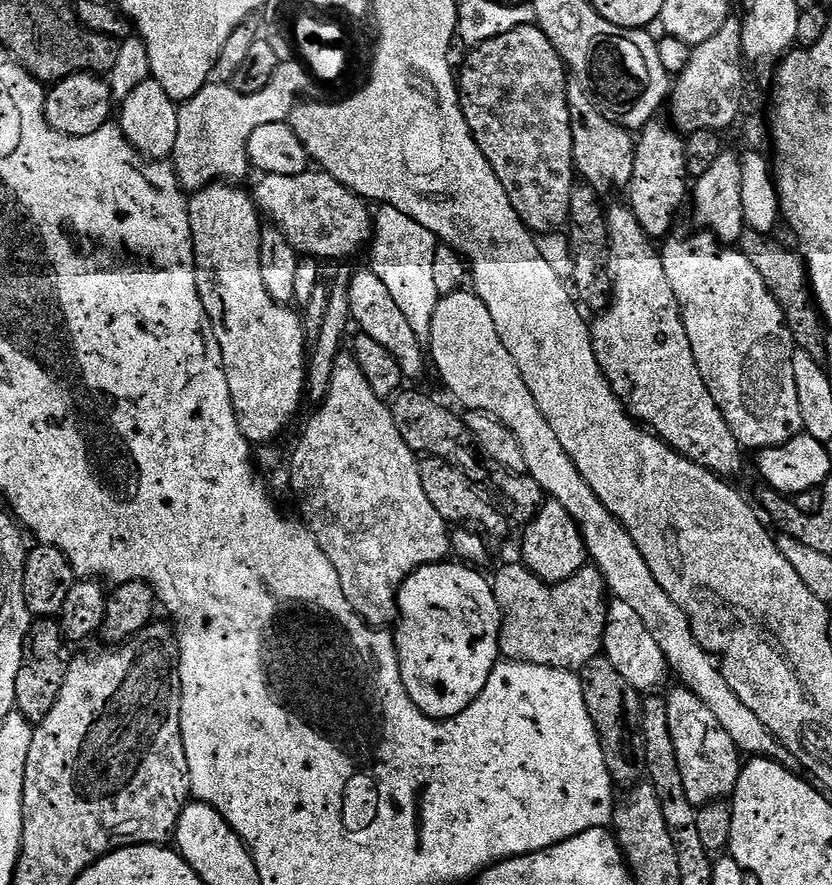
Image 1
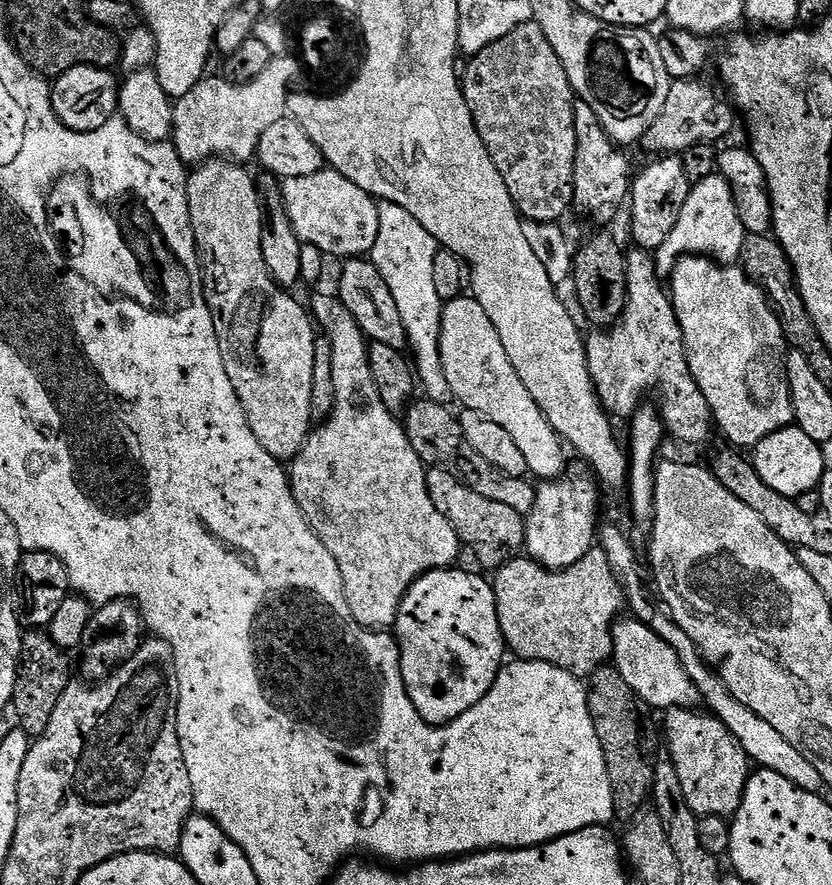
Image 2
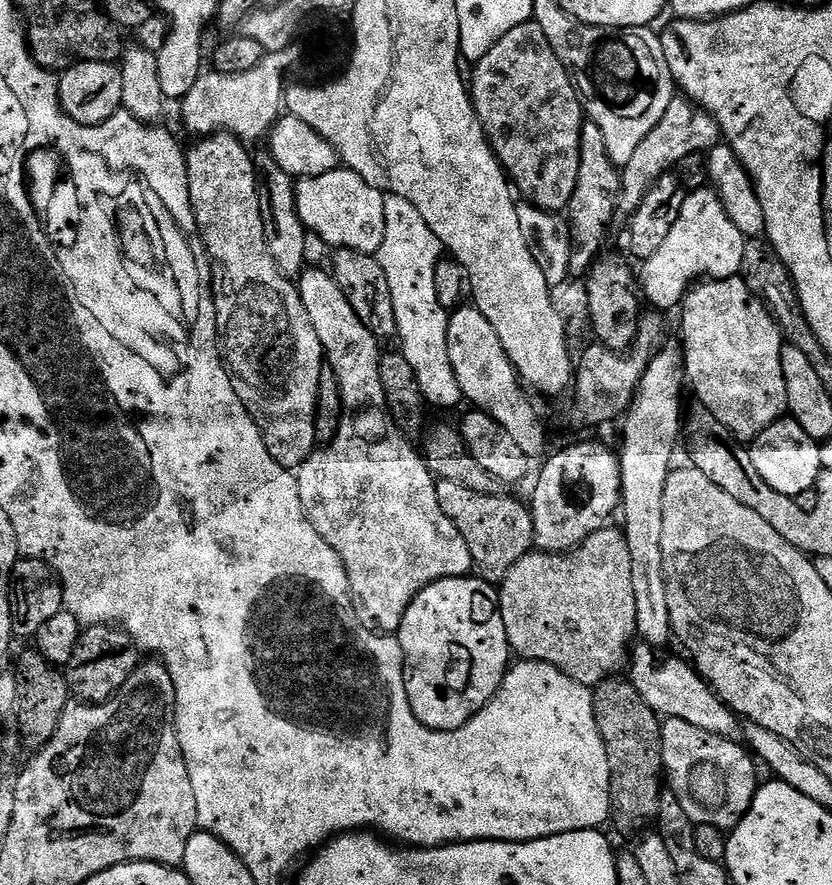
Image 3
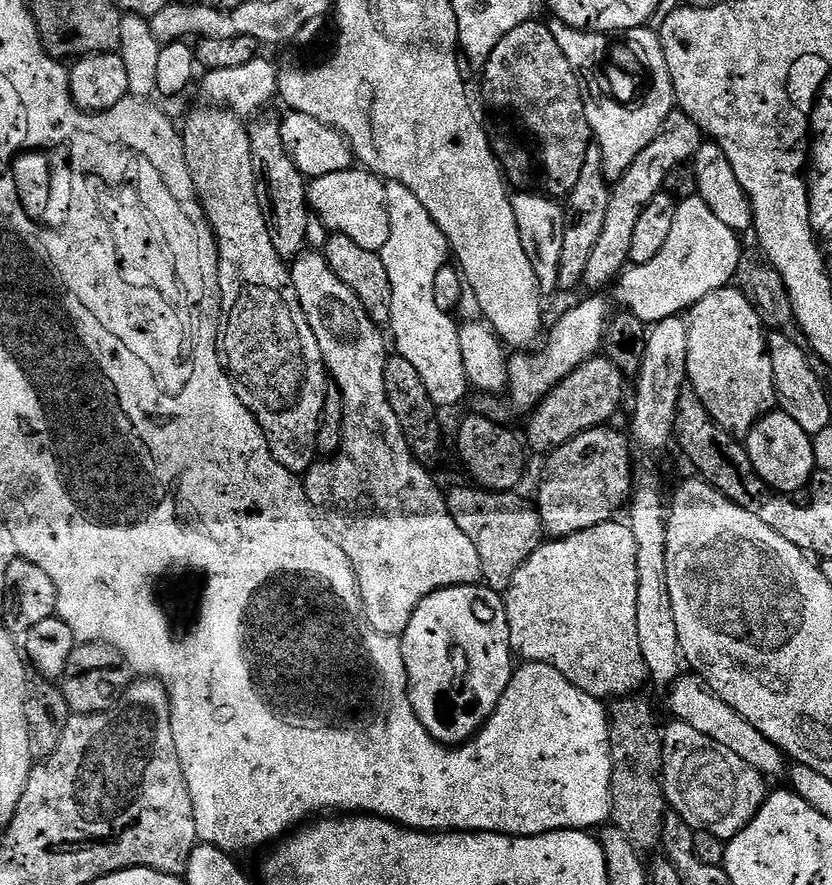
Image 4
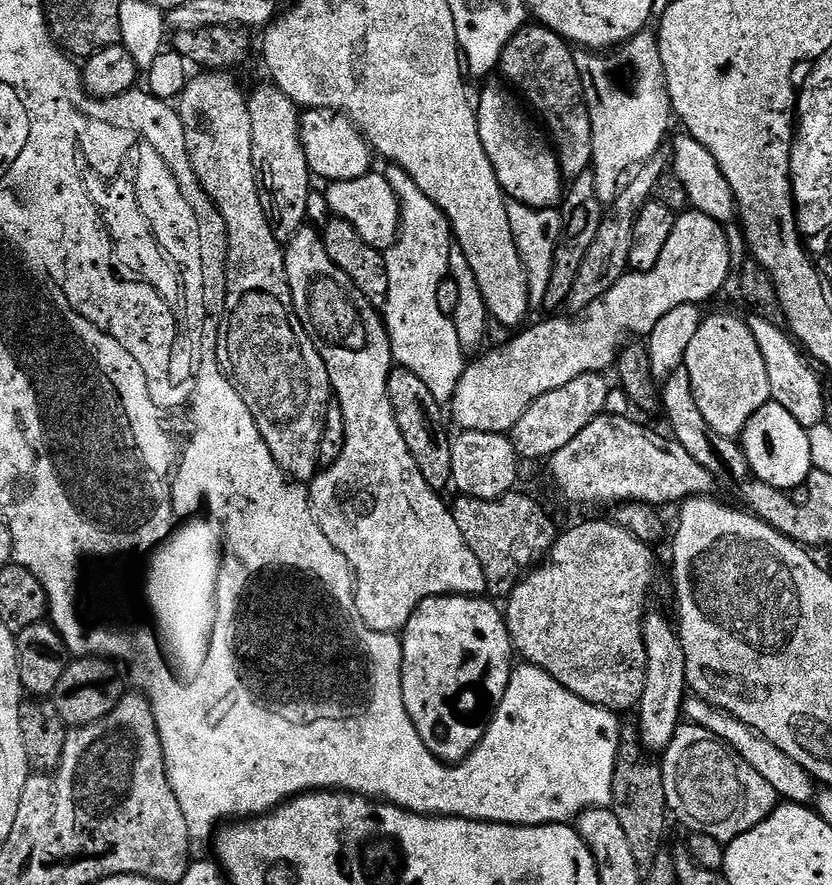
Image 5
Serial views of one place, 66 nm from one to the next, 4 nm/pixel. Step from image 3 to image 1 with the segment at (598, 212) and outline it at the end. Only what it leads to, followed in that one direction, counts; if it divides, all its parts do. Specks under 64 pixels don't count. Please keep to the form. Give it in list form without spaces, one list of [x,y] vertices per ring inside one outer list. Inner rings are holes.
[[[578,83],[568,85],[568,105],[570,134],[574,134],[574,166],[577,177],[601,194],[607,194],[611,188],[627,189],[634,178],[636,140],[633,133],[610,122],[610,118],[606,118],[604,111],[593,100],[592,94]]]

